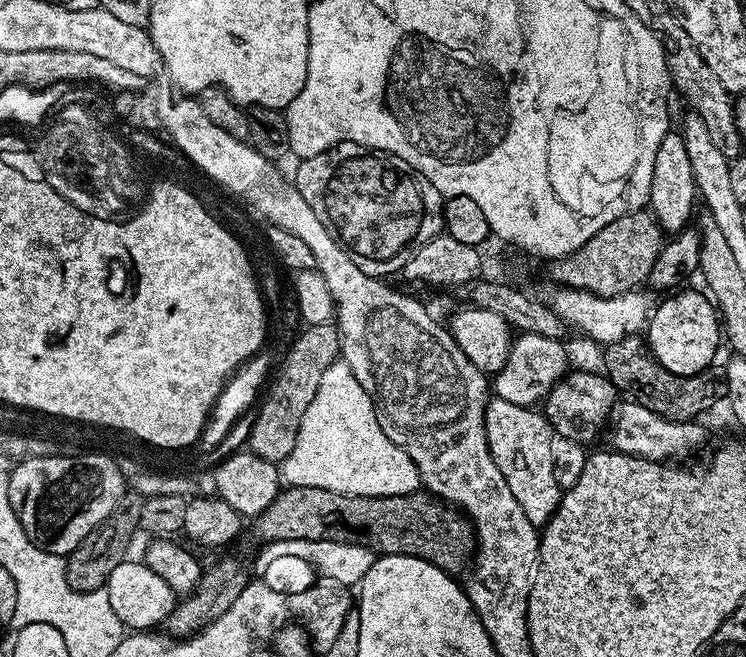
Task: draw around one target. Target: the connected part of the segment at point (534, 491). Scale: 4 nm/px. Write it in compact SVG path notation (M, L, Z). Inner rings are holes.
M494 396L489 399L484 410L484 429L488 449L498 470L502 470L502 478L506 478L506 486L510 486L510 494L518 498L518 506L522 506L522 511L525 512L526 518L530 518L532 524L537 526L547 524L549 518L556 513L562 495L560 483L554 474L554 454L552 453L554 433L548 417L533 407L512 404Z

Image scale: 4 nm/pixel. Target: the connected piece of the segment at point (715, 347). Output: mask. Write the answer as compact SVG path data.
M684 291L665 295L668 297L655 305L646 325L646 343L652 357L670 374L679 376L705 371L720 348L720 340L722 344L722 320L717 305L703 291Z

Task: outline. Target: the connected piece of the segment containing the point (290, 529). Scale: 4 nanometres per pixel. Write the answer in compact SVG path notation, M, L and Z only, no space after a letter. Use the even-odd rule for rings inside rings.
M288 486L279 492L274 498L274 502L270 502L270 506L266 506L266 510L262 510L262 514L255 516L251 524L253 538L256 540L264 540L263 542L271 542L273 540L329 540L330 542L346 542L347 544L366 546L373 554L379 554L380 556L422 558L449 574L457 574L456 572L460 571L463 573L469 567L476 550L476 533L472 530L471 520L460 509L452 507L451 504L439 500L438 497L424 490L417 490L410 494L394 494L393 496L347 496L346 494L338 494L334 490L322 490L318 486Z

